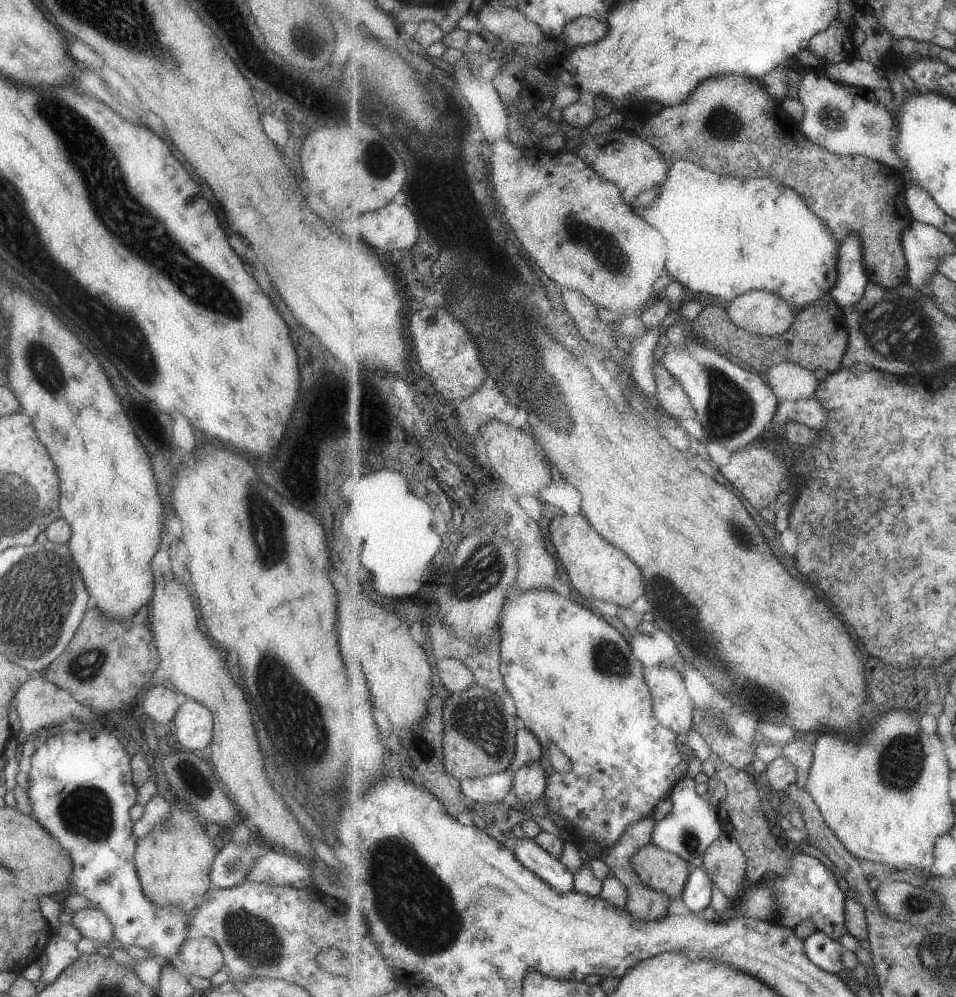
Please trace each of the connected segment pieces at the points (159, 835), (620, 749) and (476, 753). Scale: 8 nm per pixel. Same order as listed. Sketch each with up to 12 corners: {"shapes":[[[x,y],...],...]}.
{"shapes":[[[193,810],[136,840],[143,895],[197,909],[218,852]],[[558,587],[501,672],[547,808],[604,850],[694,767],[646,666]],[[461,659],[438,661],[451,694],[444,764],[463,779],[513,764],[518,727]]]}

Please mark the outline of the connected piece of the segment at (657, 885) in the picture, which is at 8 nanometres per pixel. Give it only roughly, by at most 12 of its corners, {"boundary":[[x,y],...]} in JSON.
{"boundary":[[637,846],[631,860],[653,890],[683,894],[693,869],[679,854]]}

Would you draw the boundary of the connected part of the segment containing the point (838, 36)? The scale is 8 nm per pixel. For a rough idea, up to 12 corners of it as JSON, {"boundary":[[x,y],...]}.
{"boundary":[[834,21],[811,39],[827,64],[853,60],[852,29]]}

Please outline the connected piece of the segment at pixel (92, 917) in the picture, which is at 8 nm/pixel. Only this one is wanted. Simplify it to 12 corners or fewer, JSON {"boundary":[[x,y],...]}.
{"boundary":[[94,906],[71,912],[82,938],[112,945],[111,922]]}

